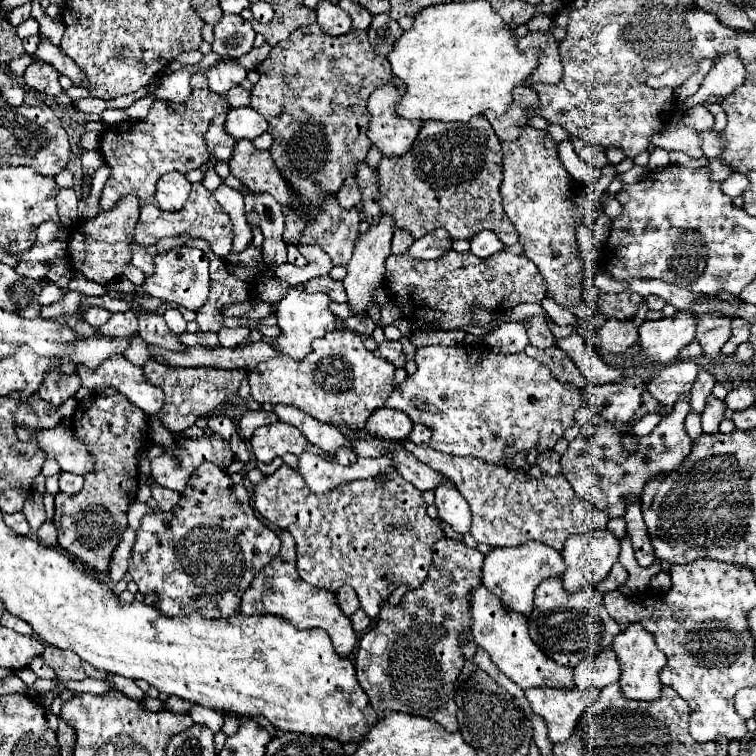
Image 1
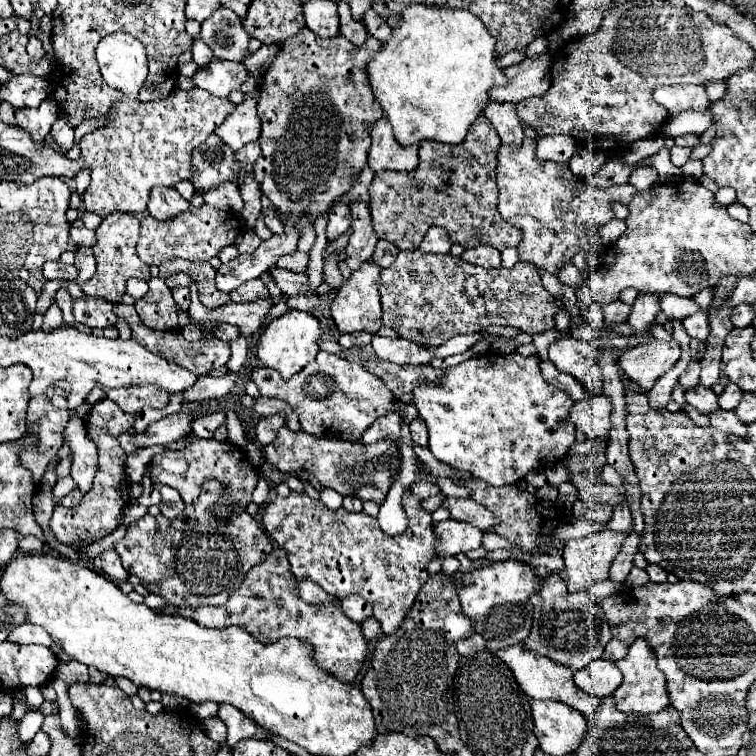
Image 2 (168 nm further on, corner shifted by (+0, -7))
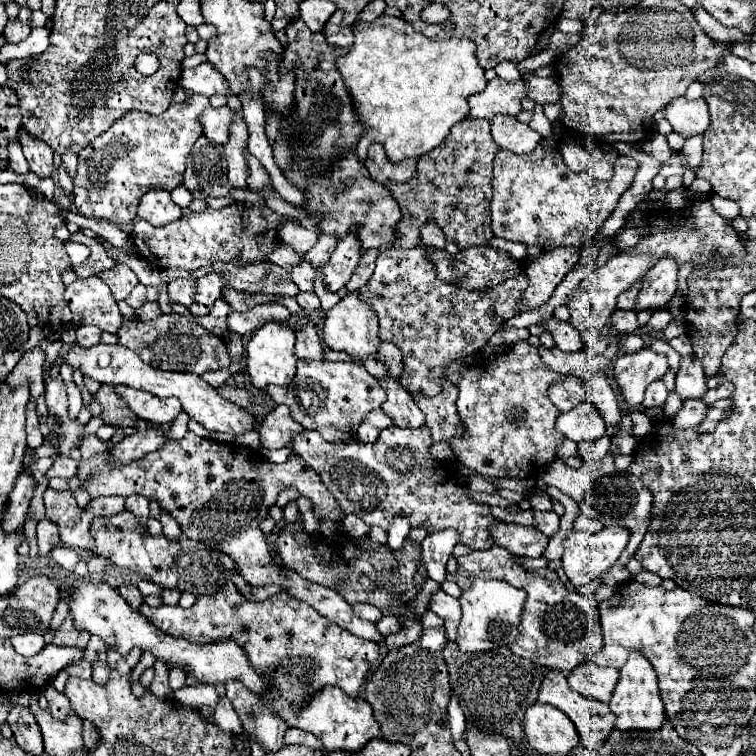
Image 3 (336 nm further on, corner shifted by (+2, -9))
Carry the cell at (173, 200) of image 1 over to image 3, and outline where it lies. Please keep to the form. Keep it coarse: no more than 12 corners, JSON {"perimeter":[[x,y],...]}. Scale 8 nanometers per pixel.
{"perimeter":[[148,191],[138,217],[162,227],[182,217],[168,191]]}

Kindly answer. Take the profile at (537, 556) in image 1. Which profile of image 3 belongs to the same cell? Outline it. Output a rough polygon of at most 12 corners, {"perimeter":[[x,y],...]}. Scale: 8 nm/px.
{"perimeter":[[470,579],[462,591],[462,653],[510,645],[524,589]]}

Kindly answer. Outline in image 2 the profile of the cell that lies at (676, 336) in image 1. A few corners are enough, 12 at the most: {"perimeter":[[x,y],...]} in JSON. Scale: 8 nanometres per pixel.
{"perimeter":[[648,339],[626,349],[618,365],[648,391],[674,367],[676,339]]}

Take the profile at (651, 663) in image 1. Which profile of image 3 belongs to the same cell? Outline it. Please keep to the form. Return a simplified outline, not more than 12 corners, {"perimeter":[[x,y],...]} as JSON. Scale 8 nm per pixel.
{"perimeter":[[642,651],[620,669],[610,699],[616,729],[658,729],[666,719]]}

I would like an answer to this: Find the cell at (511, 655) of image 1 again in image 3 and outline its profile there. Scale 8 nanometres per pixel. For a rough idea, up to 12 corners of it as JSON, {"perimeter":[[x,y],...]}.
{"perimeter":[[544,669],[538,701],[564,711],[586,749],[614,727],[608,703],[568,687],[564,673]]}

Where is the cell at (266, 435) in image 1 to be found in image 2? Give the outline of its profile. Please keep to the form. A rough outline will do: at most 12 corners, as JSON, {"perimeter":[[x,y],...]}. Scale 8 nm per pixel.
{"perimeter":[[288,427],[264,447],[282,473],[310,469],[344,497],[384,503],[402,463],[390,439]]}

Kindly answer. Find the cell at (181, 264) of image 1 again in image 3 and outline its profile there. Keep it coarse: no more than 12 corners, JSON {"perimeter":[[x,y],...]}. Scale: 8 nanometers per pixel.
{"perimeter":[[262,303],[248,311],[232,311],[228,329],[250,335],[268,321],[290,317],[284,305]]}

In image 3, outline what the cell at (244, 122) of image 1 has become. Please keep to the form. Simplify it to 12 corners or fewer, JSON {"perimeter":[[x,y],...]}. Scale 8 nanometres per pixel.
{"perimeter":[[208,107],[200,117],[204,135],[220,145],[230,135],[234,111]]}

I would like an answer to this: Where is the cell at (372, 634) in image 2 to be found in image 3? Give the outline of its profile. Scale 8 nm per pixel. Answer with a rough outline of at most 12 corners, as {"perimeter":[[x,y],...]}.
{"perimeter":[[382,617],[376,623],[386,637],[400,629],[396,617]]}

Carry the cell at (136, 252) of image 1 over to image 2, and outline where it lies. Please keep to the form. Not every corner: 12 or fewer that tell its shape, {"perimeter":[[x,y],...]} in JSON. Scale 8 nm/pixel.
{"perimeter":[[150,279],[150,291],[134,303],[150,329],[178,327],[168,285]]}

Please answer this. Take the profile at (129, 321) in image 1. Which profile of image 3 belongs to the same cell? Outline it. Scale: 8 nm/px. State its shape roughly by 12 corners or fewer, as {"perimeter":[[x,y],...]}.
{"perimeter":[[80,325],[76,341],[82,347],[100,343],[100,327]]}

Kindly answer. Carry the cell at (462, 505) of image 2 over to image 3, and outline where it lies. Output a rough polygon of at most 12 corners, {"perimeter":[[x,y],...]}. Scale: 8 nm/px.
{"perimeter":[[494,521],[494,545],[542,557],[548,537],[536,527]]}

